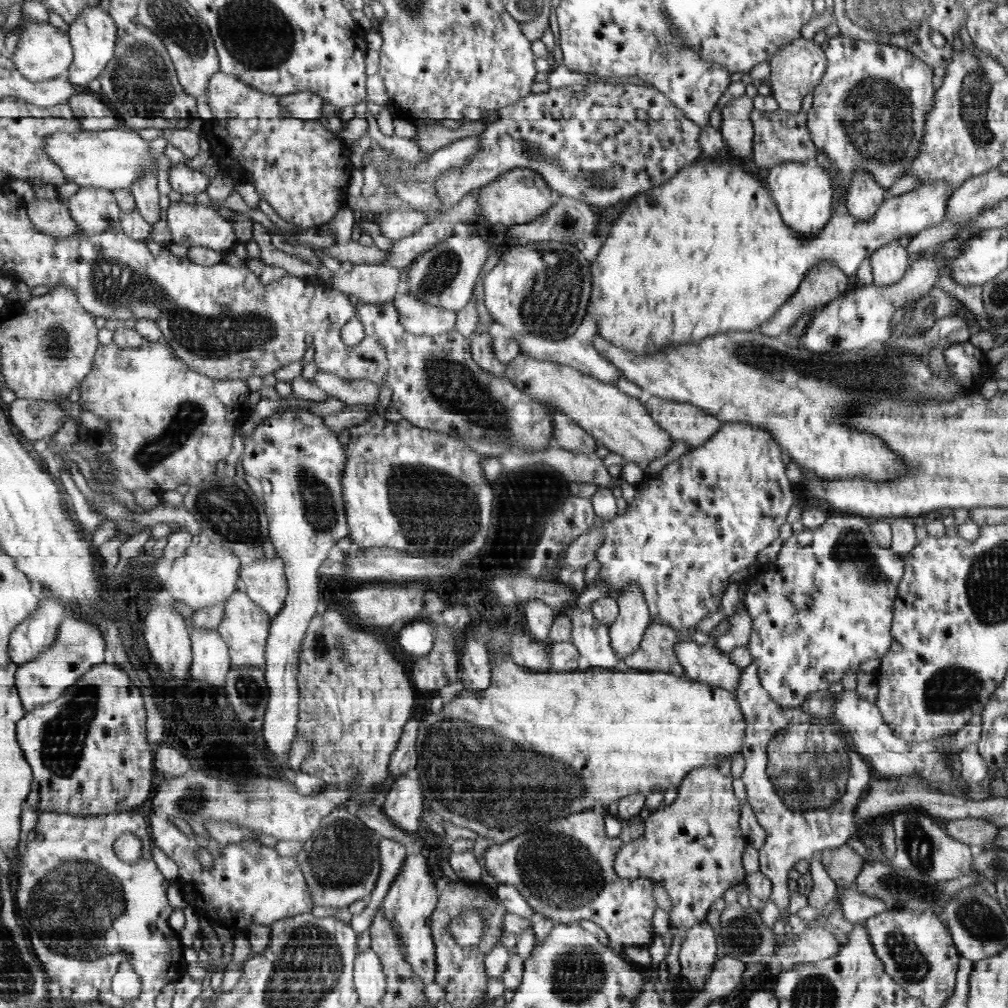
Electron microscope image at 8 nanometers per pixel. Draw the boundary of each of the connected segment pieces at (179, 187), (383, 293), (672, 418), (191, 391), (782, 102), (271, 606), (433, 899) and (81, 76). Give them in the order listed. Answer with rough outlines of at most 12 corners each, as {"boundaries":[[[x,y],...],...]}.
{"boundaries":[[[179,162],[169,170],[173,198],[207,192],[211,178]],[[359,264],[335,276],[345,296],[365,304],[389,304],[401,272]],[[645,402],[673,442],[705,444],[723,422],[685,402]],[[101,344],[81,384],[129,492],[201,486],[245,380],[163,344]],[[799,38],[771,58],[779,110],[799,114],[827,68],[825,52]],[[263,558],[239,576],[275,620],[291,592],[285,562]],[[421,854],[409,856],[381,912],[405,960],[437,982],[433,914],[441,894]],[[87,6],[71,26],[69,80],[101,80],[117,56],[117,20]]]}

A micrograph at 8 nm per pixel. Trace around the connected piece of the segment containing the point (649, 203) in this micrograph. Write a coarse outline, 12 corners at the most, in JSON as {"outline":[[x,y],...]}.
{"outline":[[687,164],[593,266],[601,336],[653,354],[759,332],[817,266],[849,276],[945,218],[947,184],[789,228],[763,182]]}

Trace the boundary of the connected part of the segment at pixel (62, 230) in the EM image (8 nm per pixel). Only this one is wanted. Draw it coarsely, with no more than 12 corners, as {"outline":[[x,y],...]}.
{"outline":[[31,200],[29,216],[39,232],[71,238],[83,232],[69,204]]}

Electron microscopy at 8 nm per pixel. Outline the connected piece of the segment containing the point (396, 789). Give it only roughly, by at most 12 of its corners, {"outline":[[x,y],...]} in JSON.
{"outline":[[419,778],[395,782],[385,818],[415,838],[427,808]]}

